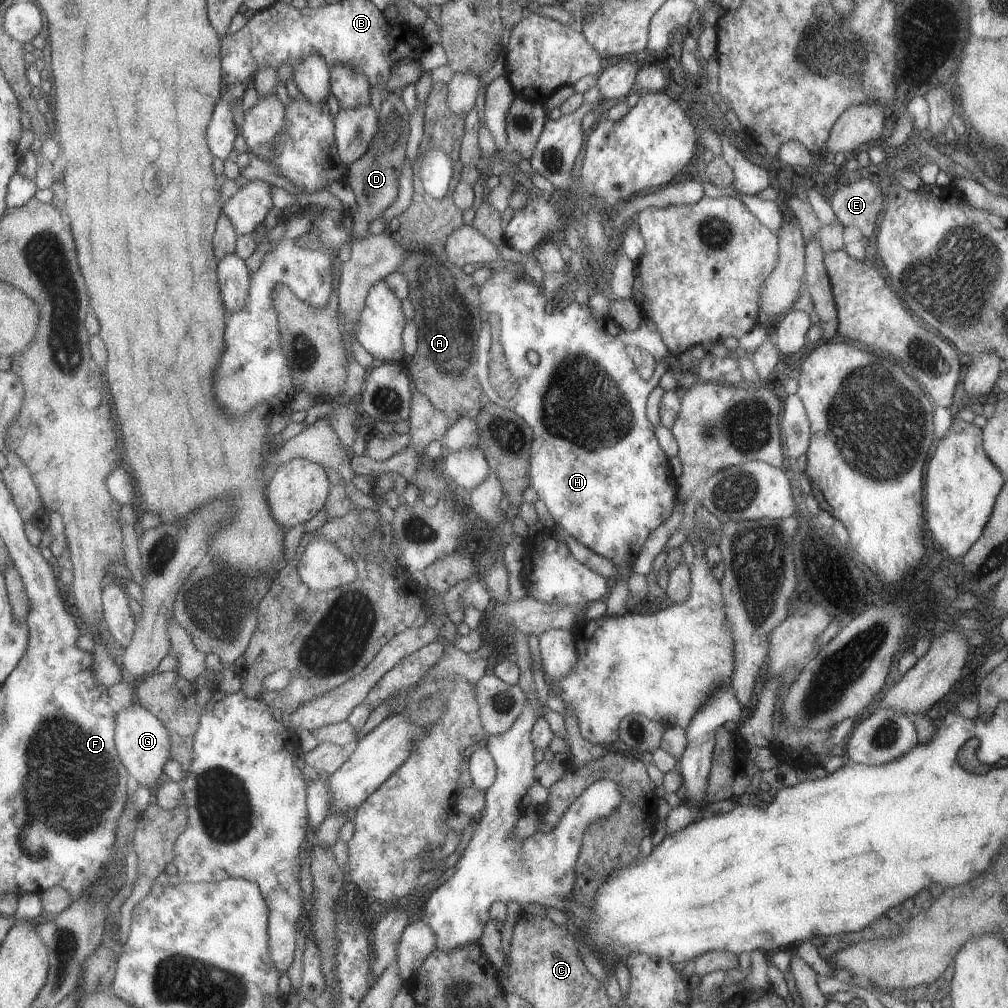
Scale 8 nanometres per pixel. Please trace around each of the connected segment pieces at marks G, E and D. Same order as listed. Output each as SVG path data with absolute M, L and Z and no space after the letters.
M141 703L119 710L116 747L122 756L123 764L126 764L131 774L132 781L155 791L166 779L163 770L165 764L172 759L172 736L166 724Z
M856 175L849 184L841 185L830 196L829 204L837 222L845 226L855 226L864 241L872 240L876 233L876 220L882 212L883 196L876 180L868 180Z
M397 93L385 94L381 100L380 125L369 150L350 167L346 179L357 198L361 212L355 228L369 228L379 214L385 212L399 196L399 176L407 158L407 144L411 134L411 110Z

